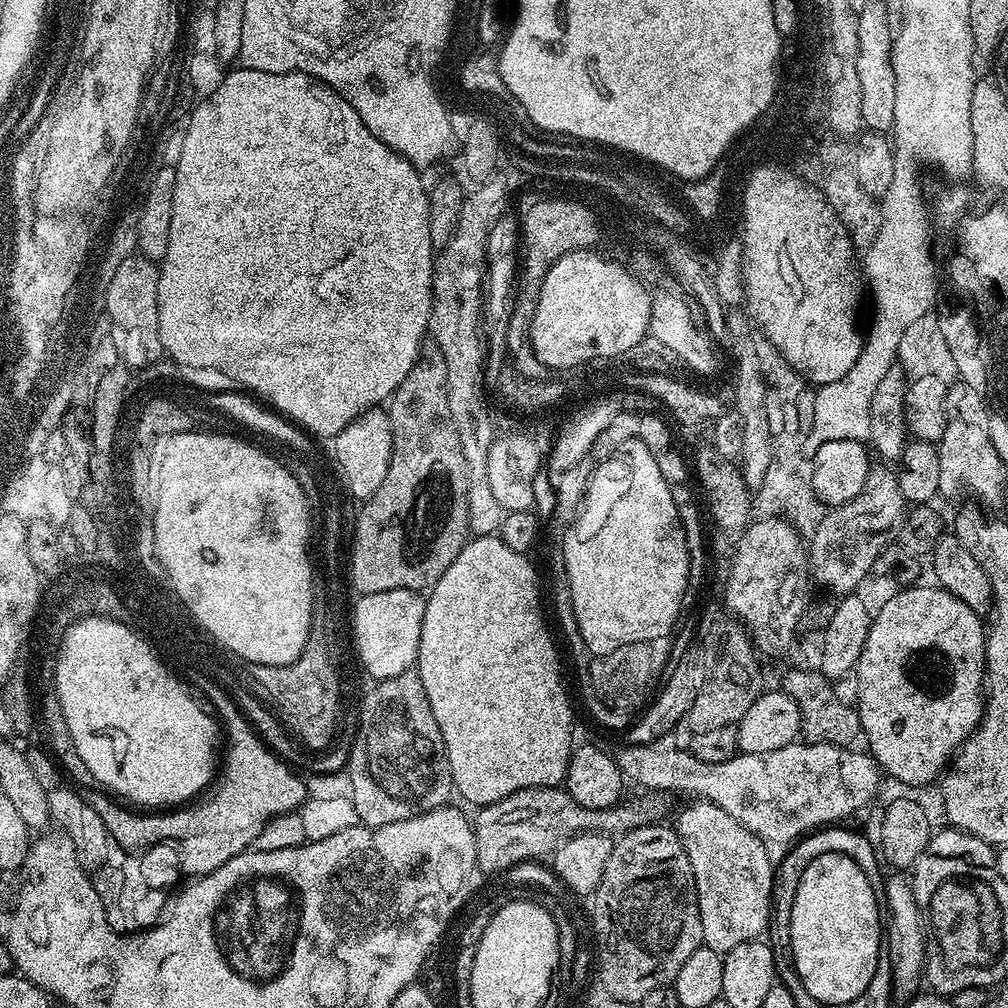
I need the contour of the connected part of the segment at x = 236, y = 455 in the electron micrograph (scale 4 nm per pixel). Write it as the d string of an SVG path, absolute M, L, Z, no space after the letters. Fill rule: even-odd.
M206 430L200 438L177 438L162 442L160 448L154 450L154 495L158 497L156 513L153 518L153 532L156 535L156 557L168 576L168 581L174 591L178 591L188 604L192 604L192 612L195 616L200 616L203 624L208 624L211 632L216 632L219 640L226 642L224 648L234 657L241 656L244 660L249 660L252 666L262 664L289 664L297 660L302 652L300 644L304 644L304 628L308 628L308 560L304 560L304 500L300 500L300 485L294 476L287 471L279 459L275 460L272 456L267 456L260 448L255 448L252 444L247 444L244 440L235 440L232 436L219 436L216 432Z

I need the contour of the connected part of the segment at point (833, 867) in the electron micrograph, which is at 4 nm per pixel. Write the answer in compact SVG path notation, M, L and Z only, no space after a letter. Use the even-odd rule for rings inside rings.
M826 853L807 866L794 895L790 938L802 984L823 1006L852 1003L870 985L879 962L882 917L866 874L850 857Z

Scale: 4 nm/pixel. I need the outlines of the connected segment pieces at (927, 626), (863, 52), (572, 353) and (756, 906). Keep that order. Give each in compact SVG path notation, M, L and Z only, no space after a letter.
M939 586L920 587L901 587L885 605L874 612L872 625L866 634L866 646L862 646L862 654L854 673L857 700L855 703L858 705L860 713L860 731L863 739L868 739L867 751L885 773L888 771L894 779L901 780L904 784L928 784L932 779L935 781L949 767L950 761L955 757L958 749L980 725L986 699L986 673L984 671L986 624L985 621L980 621L983 620L981 613L970 610L970 606L966 606L966 602L954 598L954 594L950 594L944 588Z
M880 2L866 3L859 16L855 17L855 27L858 38L858 56L856 70L861 84L861 104L863 111L874 110L873 131L889 133L894 126L895 87L897 79L894 78L892 64L892 45L894 34L890 32L890 22L885 6Z
M596 250L585 251L573 251L570 254L566 254L562 258L558 258L558 262L554 262L550 266L550 270L544 276L544 281L540 287L540 291L535 293L534 300L536 300L536 309L532 312L532 348L536 353L535 359L549 360L550 363L555 365L568 365L575 364L578 360L584 360L585 357L595 353L595 351L606 351L608 353L618 352L618 346L626 346L629 343L637 343L642 339L642 336L647 337L649 335L649 324L651 322L651 308L652 297L649 289L646 290L626 269L620 264L615 264L612 259L607 255L601 254Z
M692 803L696 804L682 809L677 814L674 827L690 858L690 866L694 870L698 910L702 918L703 947L723 954L734 950L734 946L742 946L742 942L759 940L765 935L771 914L774 860L768 857L769 849L765 842L746 826L740 825L726 810L712 803Z

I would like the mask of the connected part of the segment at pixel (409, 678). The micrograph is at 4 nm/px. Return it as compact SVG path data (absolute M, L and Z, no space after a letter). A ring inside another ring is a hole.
M409 670L396 680L383 680L383 687L361 704L347 772L354 810L358 810L360 824L365 828L409 820L451 801L448 799L454 796L454 789L450 762L419 671Z

